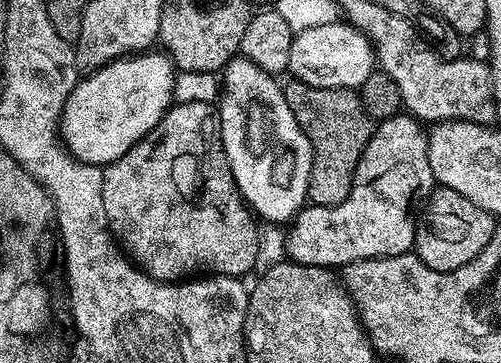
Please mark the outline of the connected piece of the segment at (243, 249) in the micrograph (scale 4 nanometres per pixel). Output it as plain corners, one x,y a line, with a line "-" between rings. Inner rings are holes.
175,103
171,110
163,114
163,120
144,139
137,141
137,145
133,145
133,149
129,149
129,153
125,153
117,161
106,164
103,167
103,175
107,226
112,236
117,240
118,246
124,252
129,253
131,262
150,279
155,279
159,283
177,283
188,277
210,277
213,275
243,277
246,276
246,271
254,265
255,258
259,255
259,235
255,232
250,217
247,216
248,210
244,207
231,177
226,153
222,147
222,137
219,133
217,111
212,104

